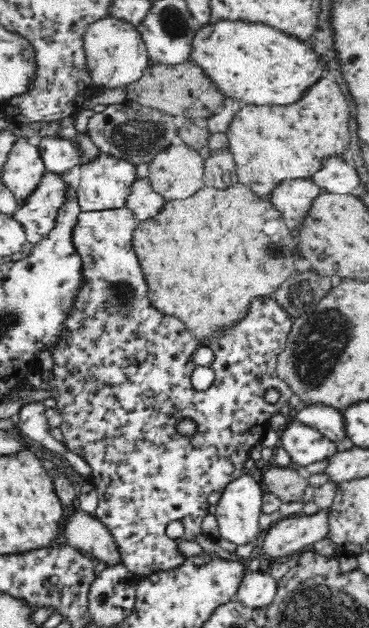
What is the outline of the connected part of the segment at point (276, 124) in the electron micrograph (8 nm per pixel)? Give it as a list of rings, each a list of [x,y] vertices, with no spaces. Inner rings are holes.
[[[328,78],[312,86],[312,92],[308,92],[300,104],[288,108],[244,107],[227,134],[239,182],[249,186],[260,199],[271,201],[276,188],[285,180],[310,180],[323,169],[328,159],[342,158],[348,150],[352,140],[350,116],[350,100],[342,88]]]

